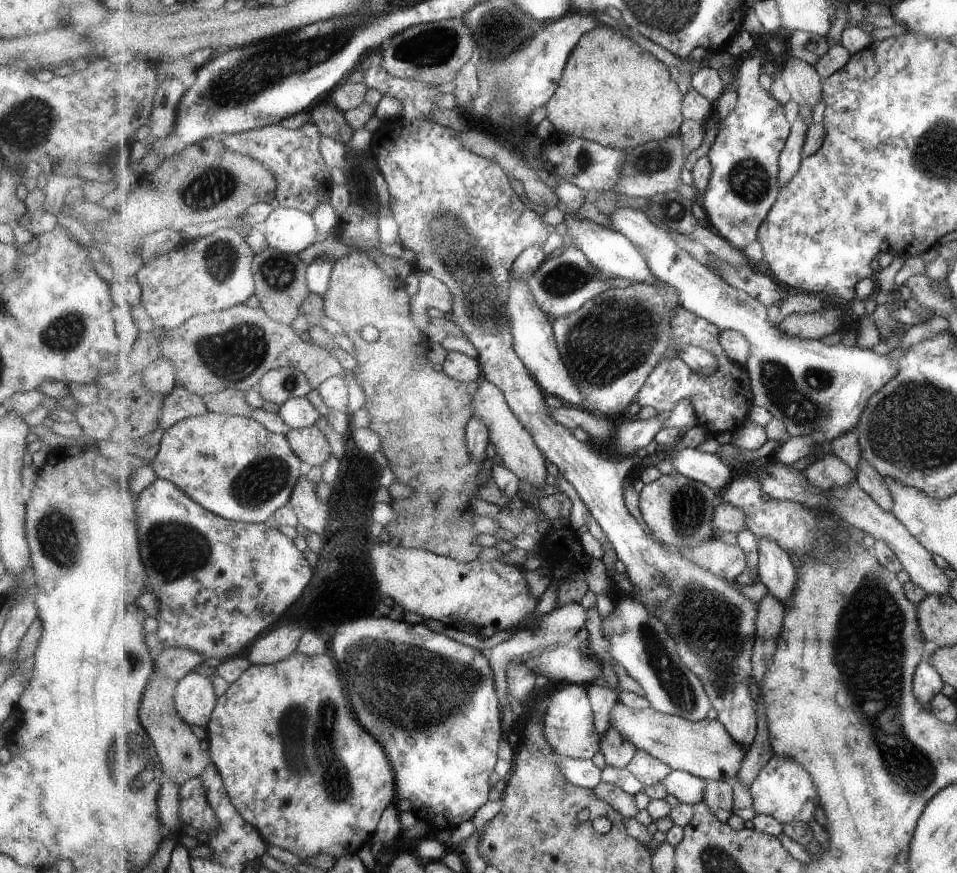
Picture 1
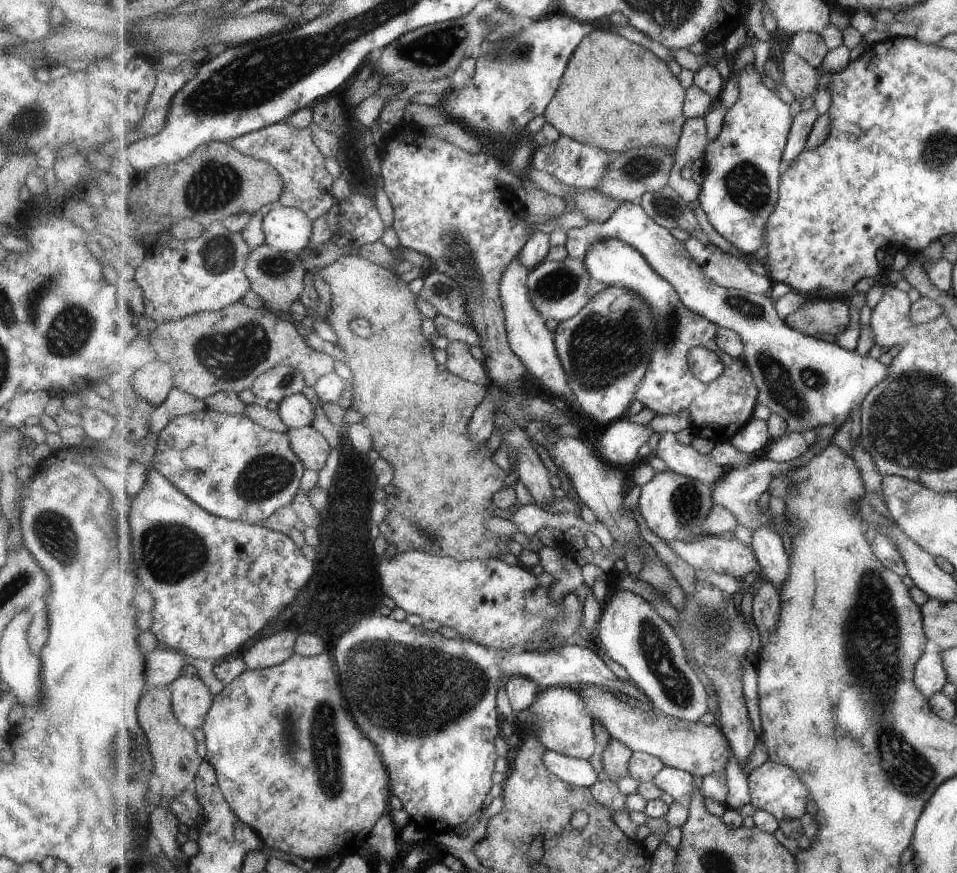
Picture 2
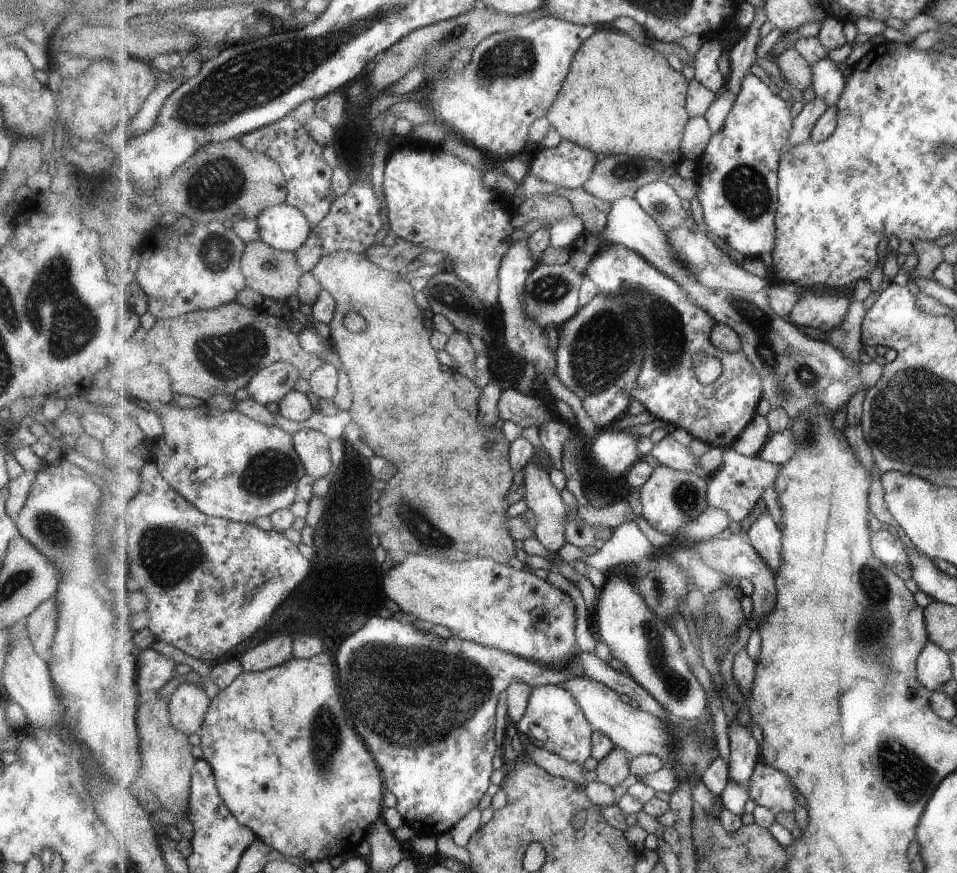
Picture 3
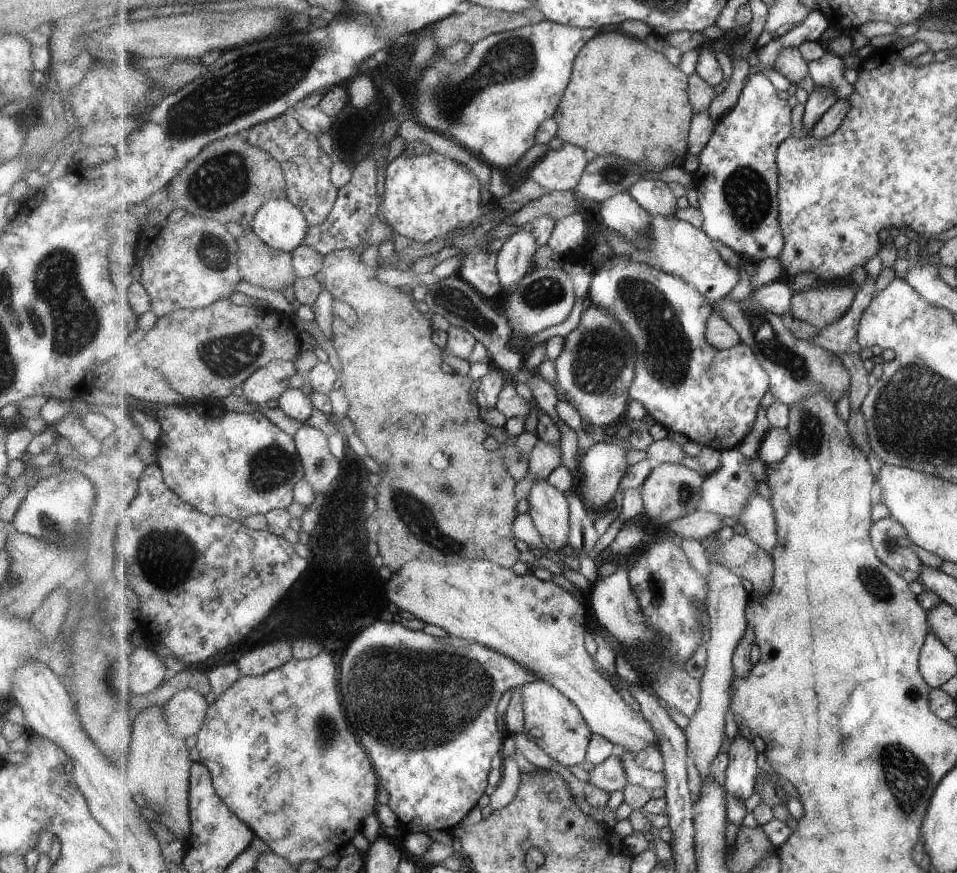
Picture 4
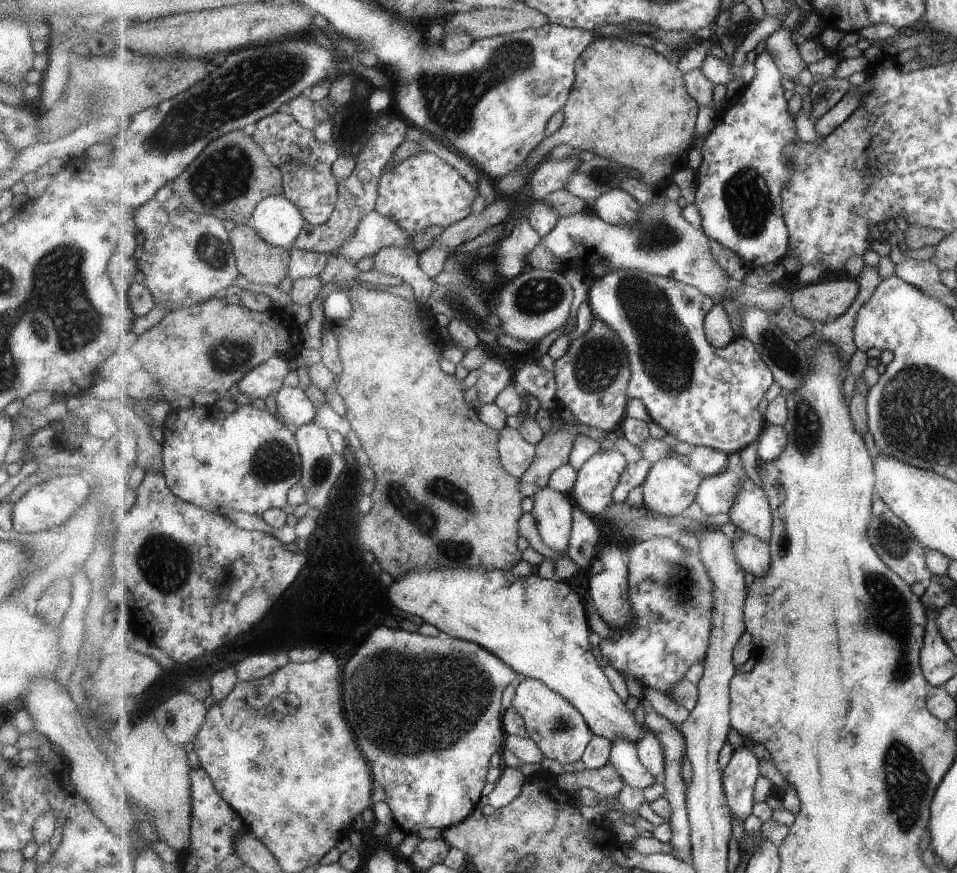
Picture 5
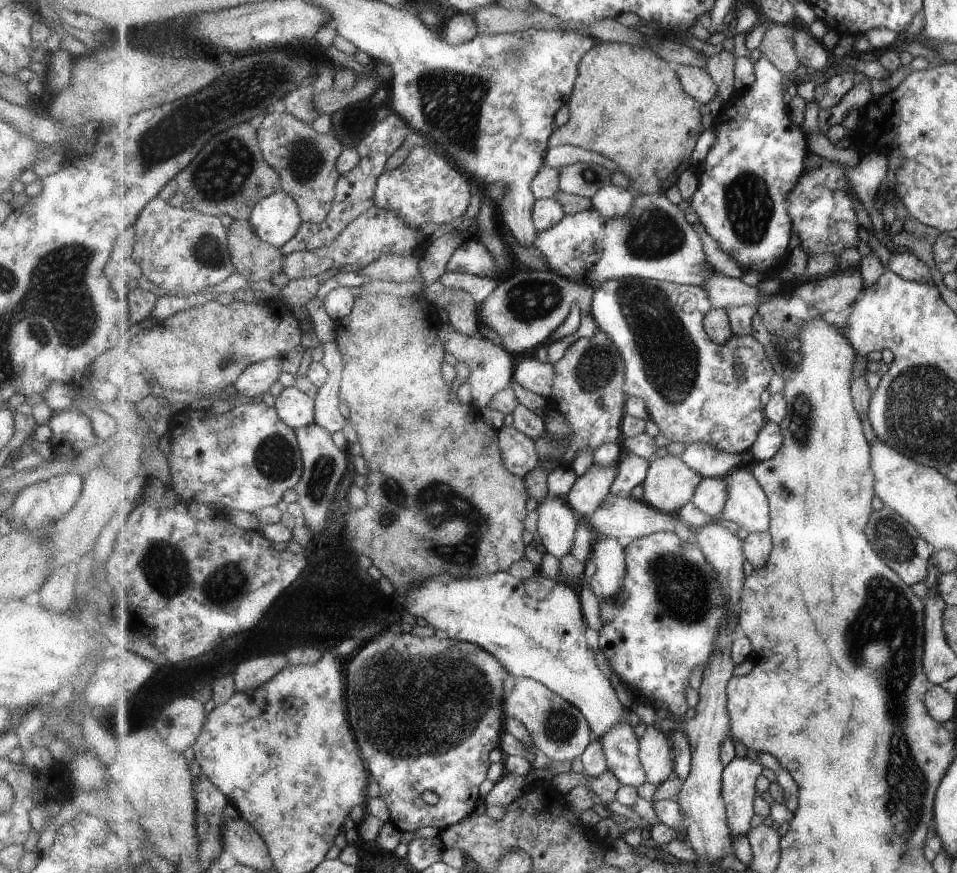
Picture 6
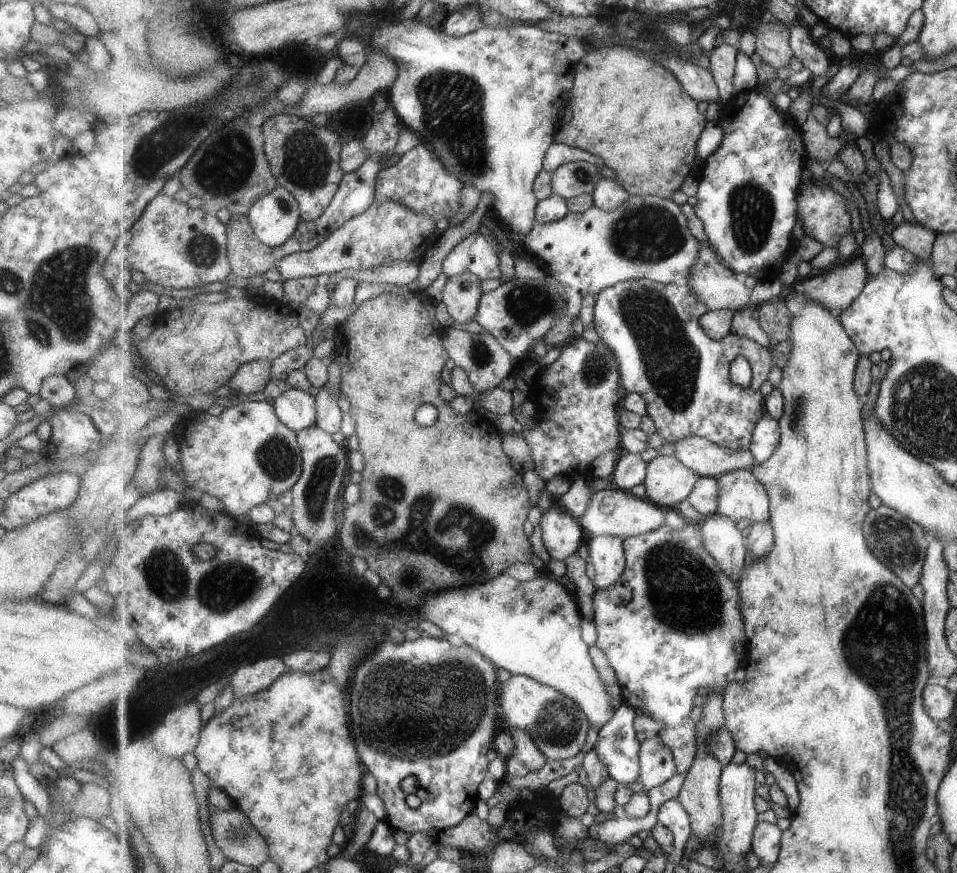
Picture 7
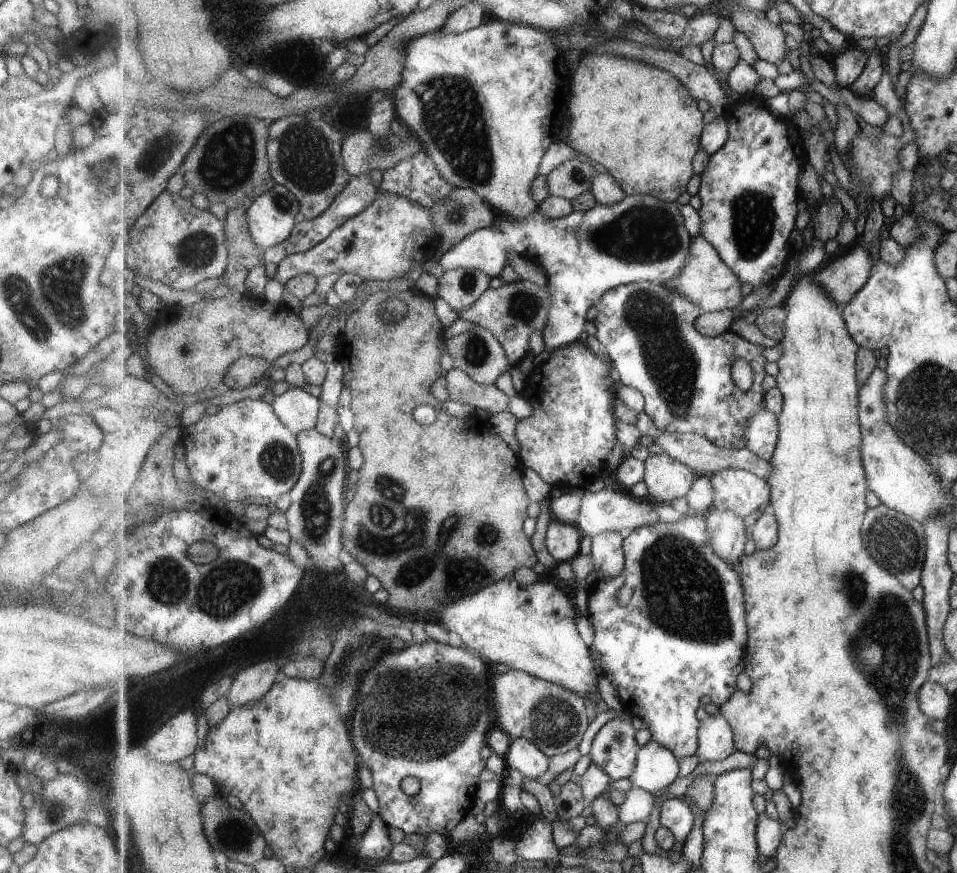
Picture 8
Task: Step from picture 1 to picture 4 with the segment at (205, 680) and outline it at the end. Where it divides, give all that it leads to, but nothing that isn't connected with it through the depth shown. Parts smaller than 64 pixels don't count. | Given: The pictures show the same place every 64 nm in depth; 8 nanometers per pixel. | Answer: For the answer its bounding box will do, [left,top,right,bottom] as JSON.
[163,687,209,739]

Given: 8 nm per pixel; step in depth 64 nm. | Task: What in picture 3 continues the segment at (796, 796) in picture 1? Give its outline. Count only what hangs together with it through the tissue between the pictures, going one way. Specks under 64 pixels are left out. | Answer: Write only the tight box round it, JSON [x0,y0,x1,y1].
[749,762,801,814]

